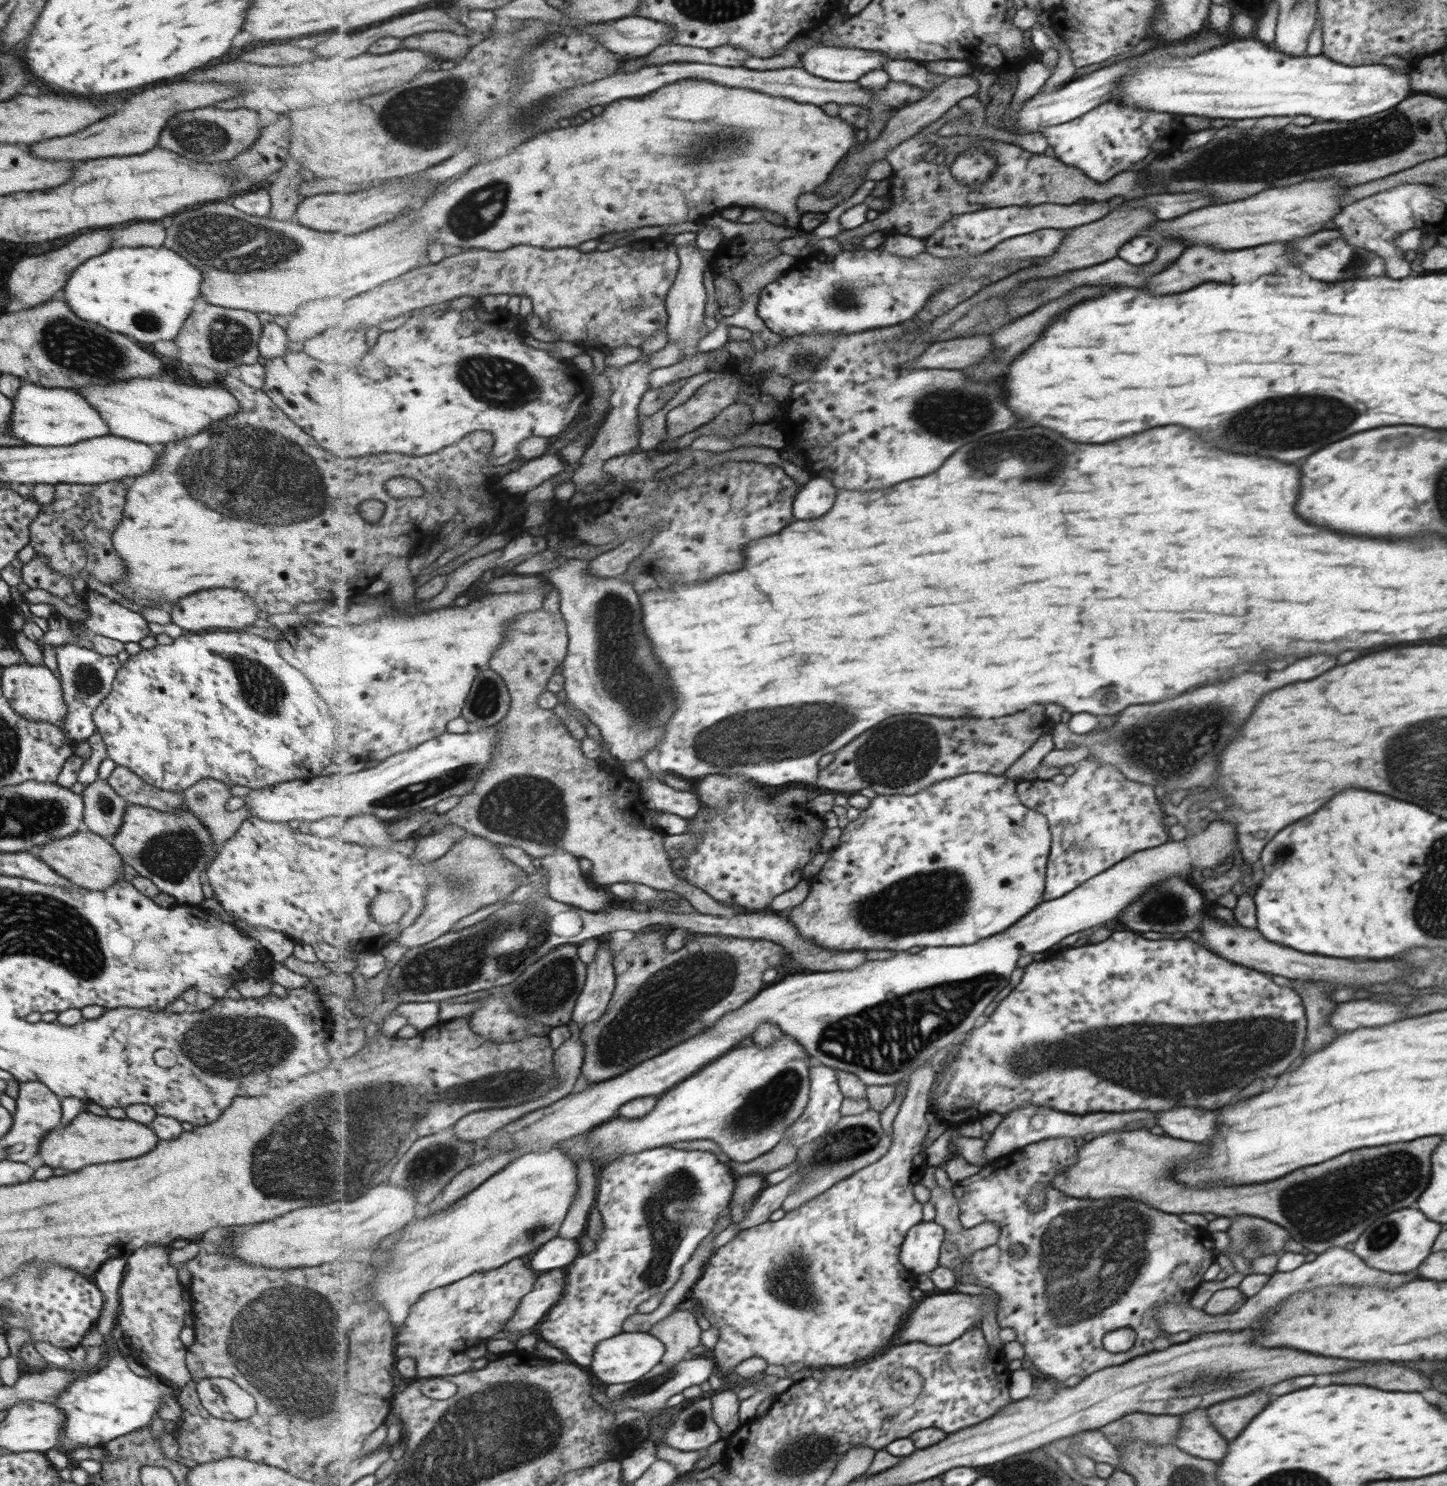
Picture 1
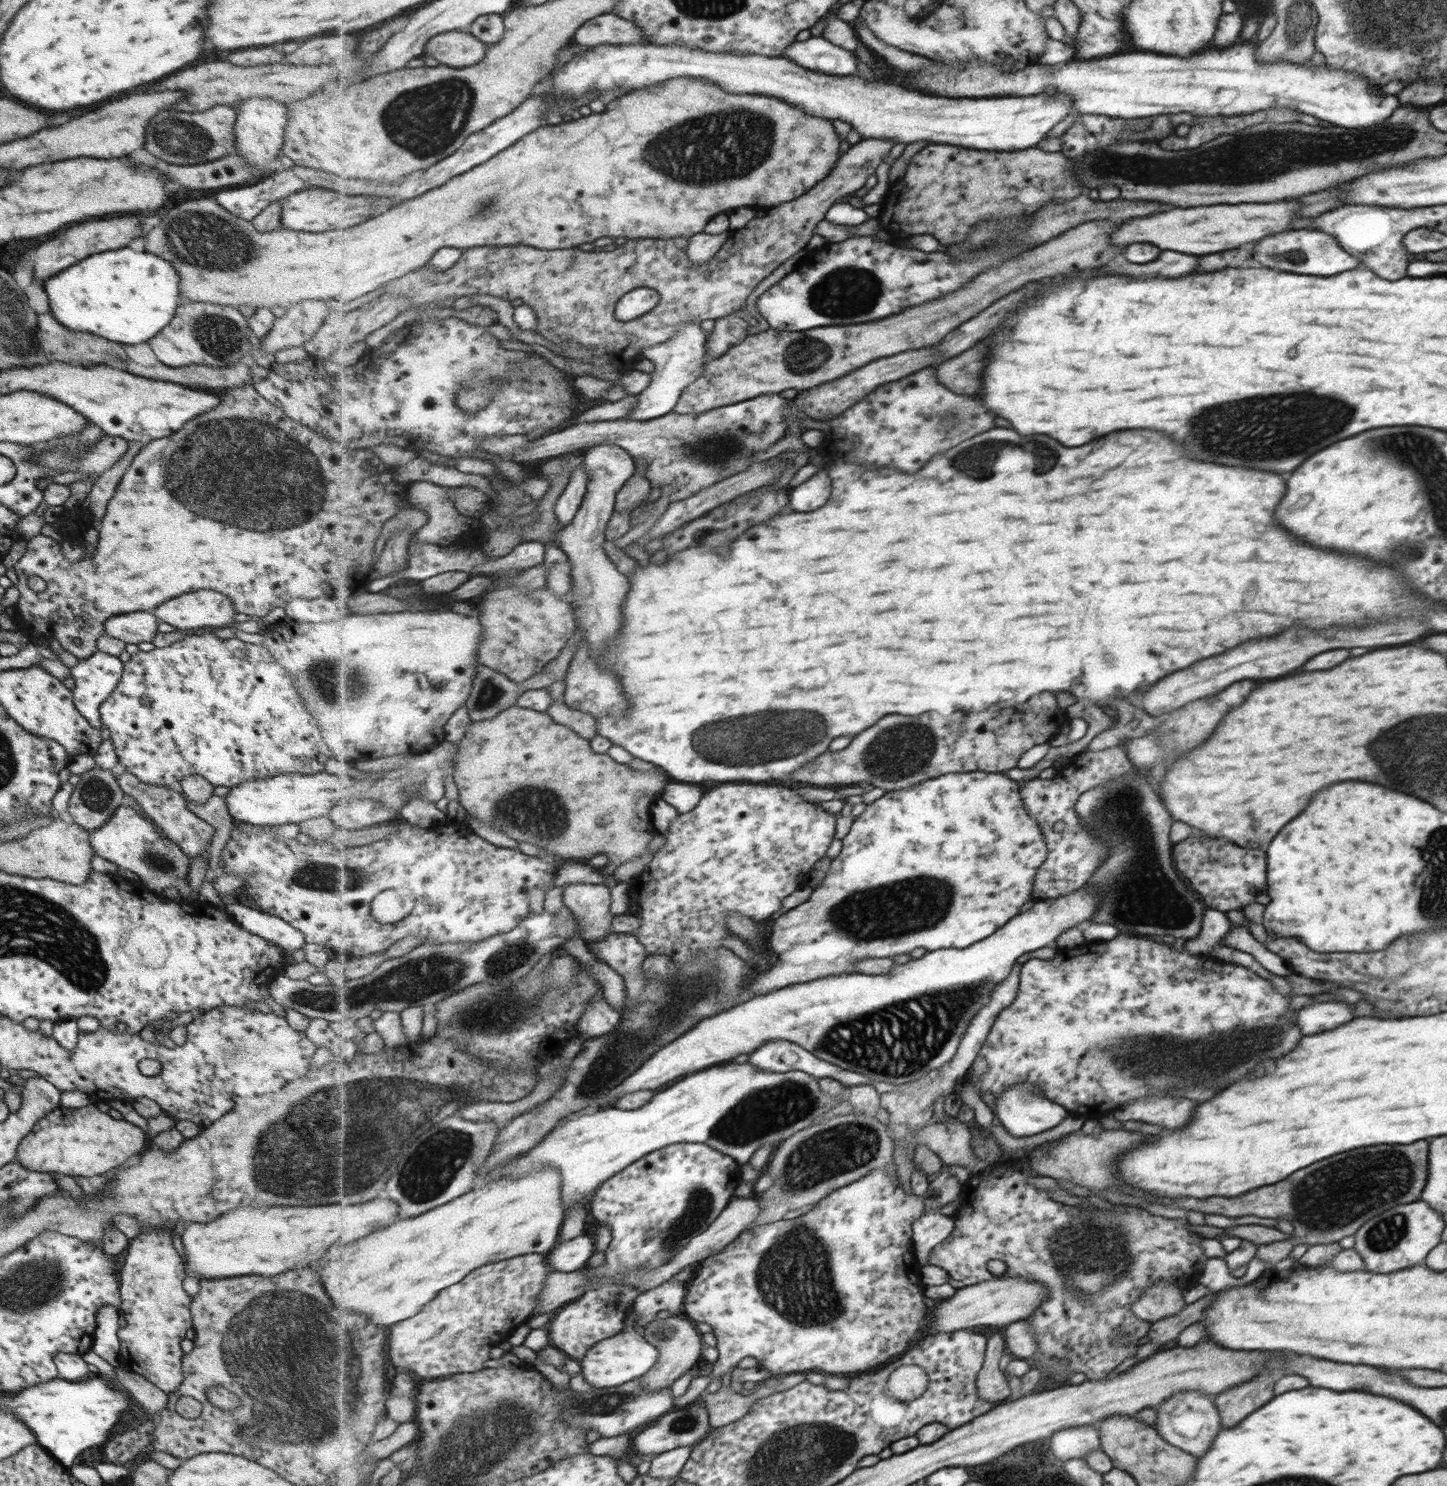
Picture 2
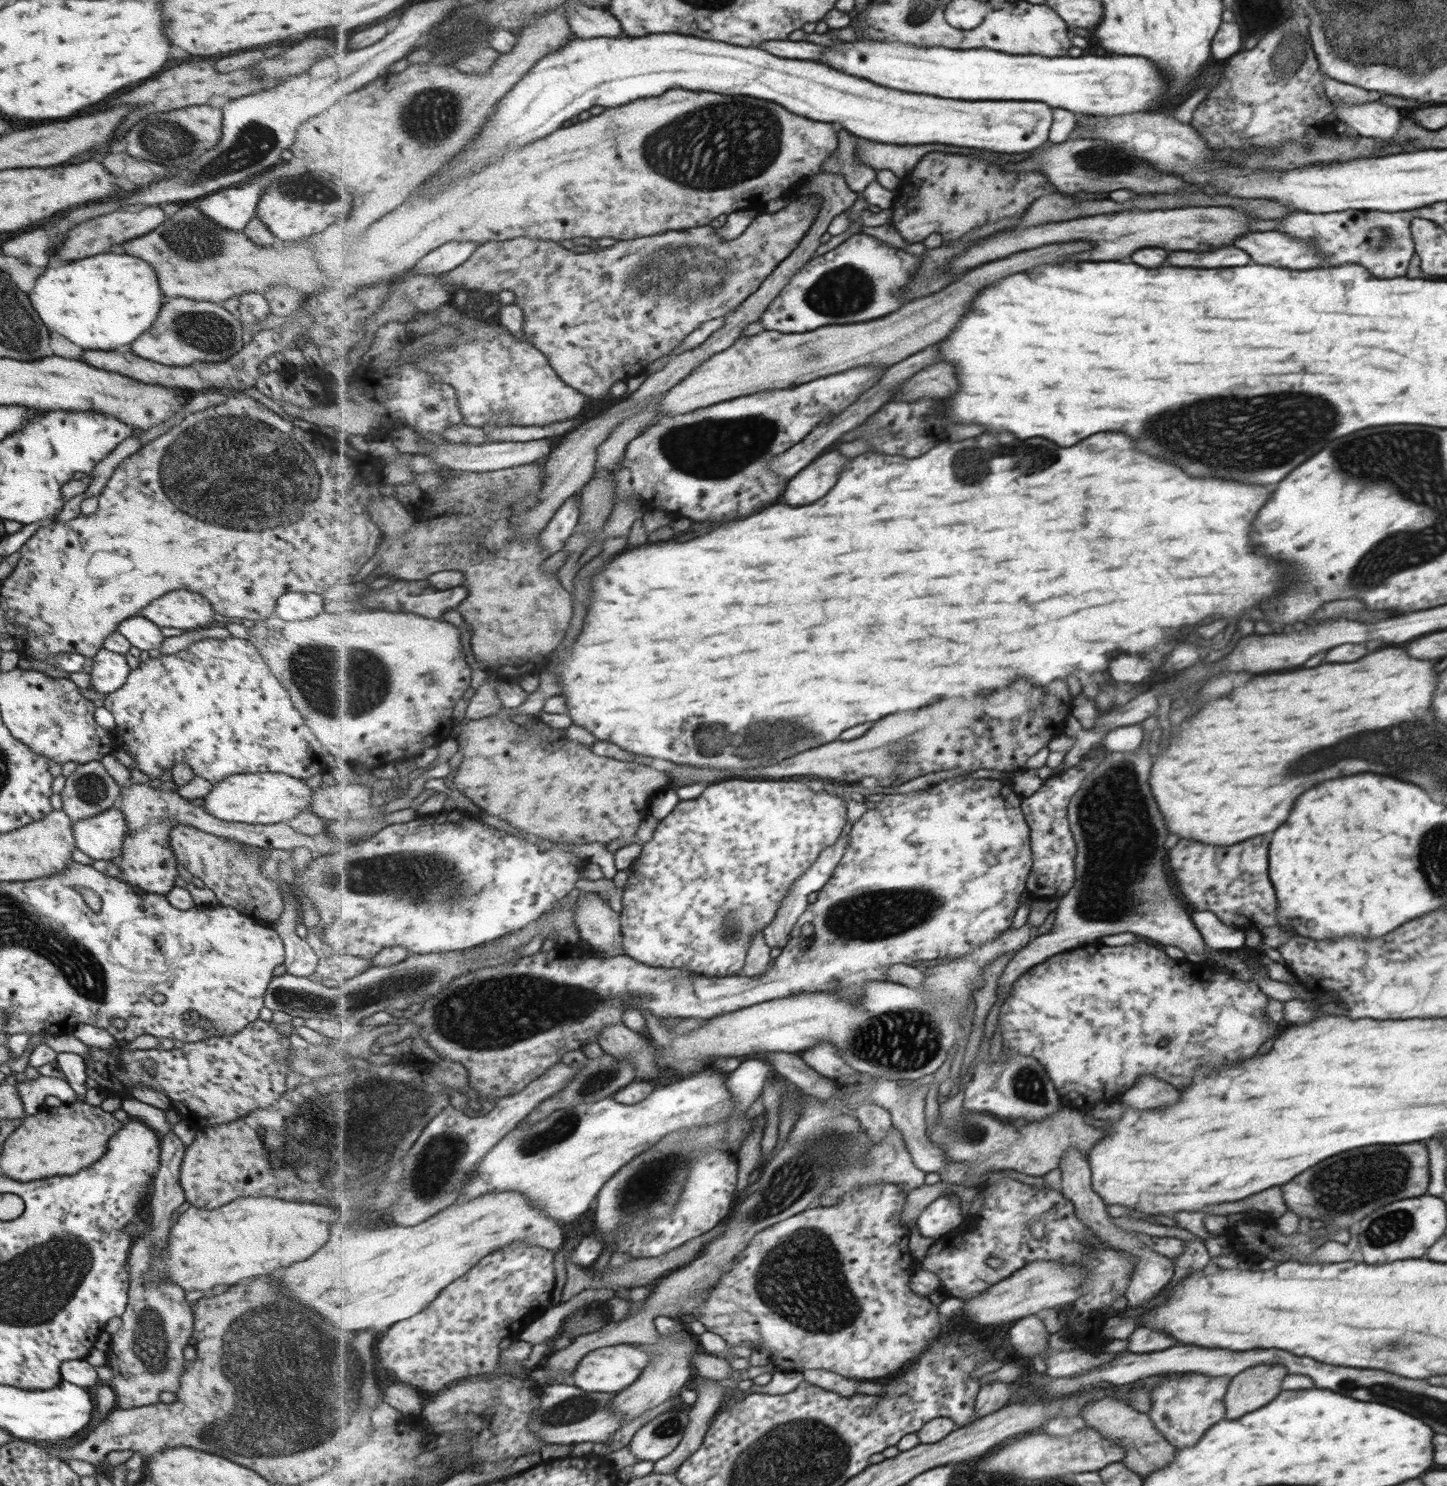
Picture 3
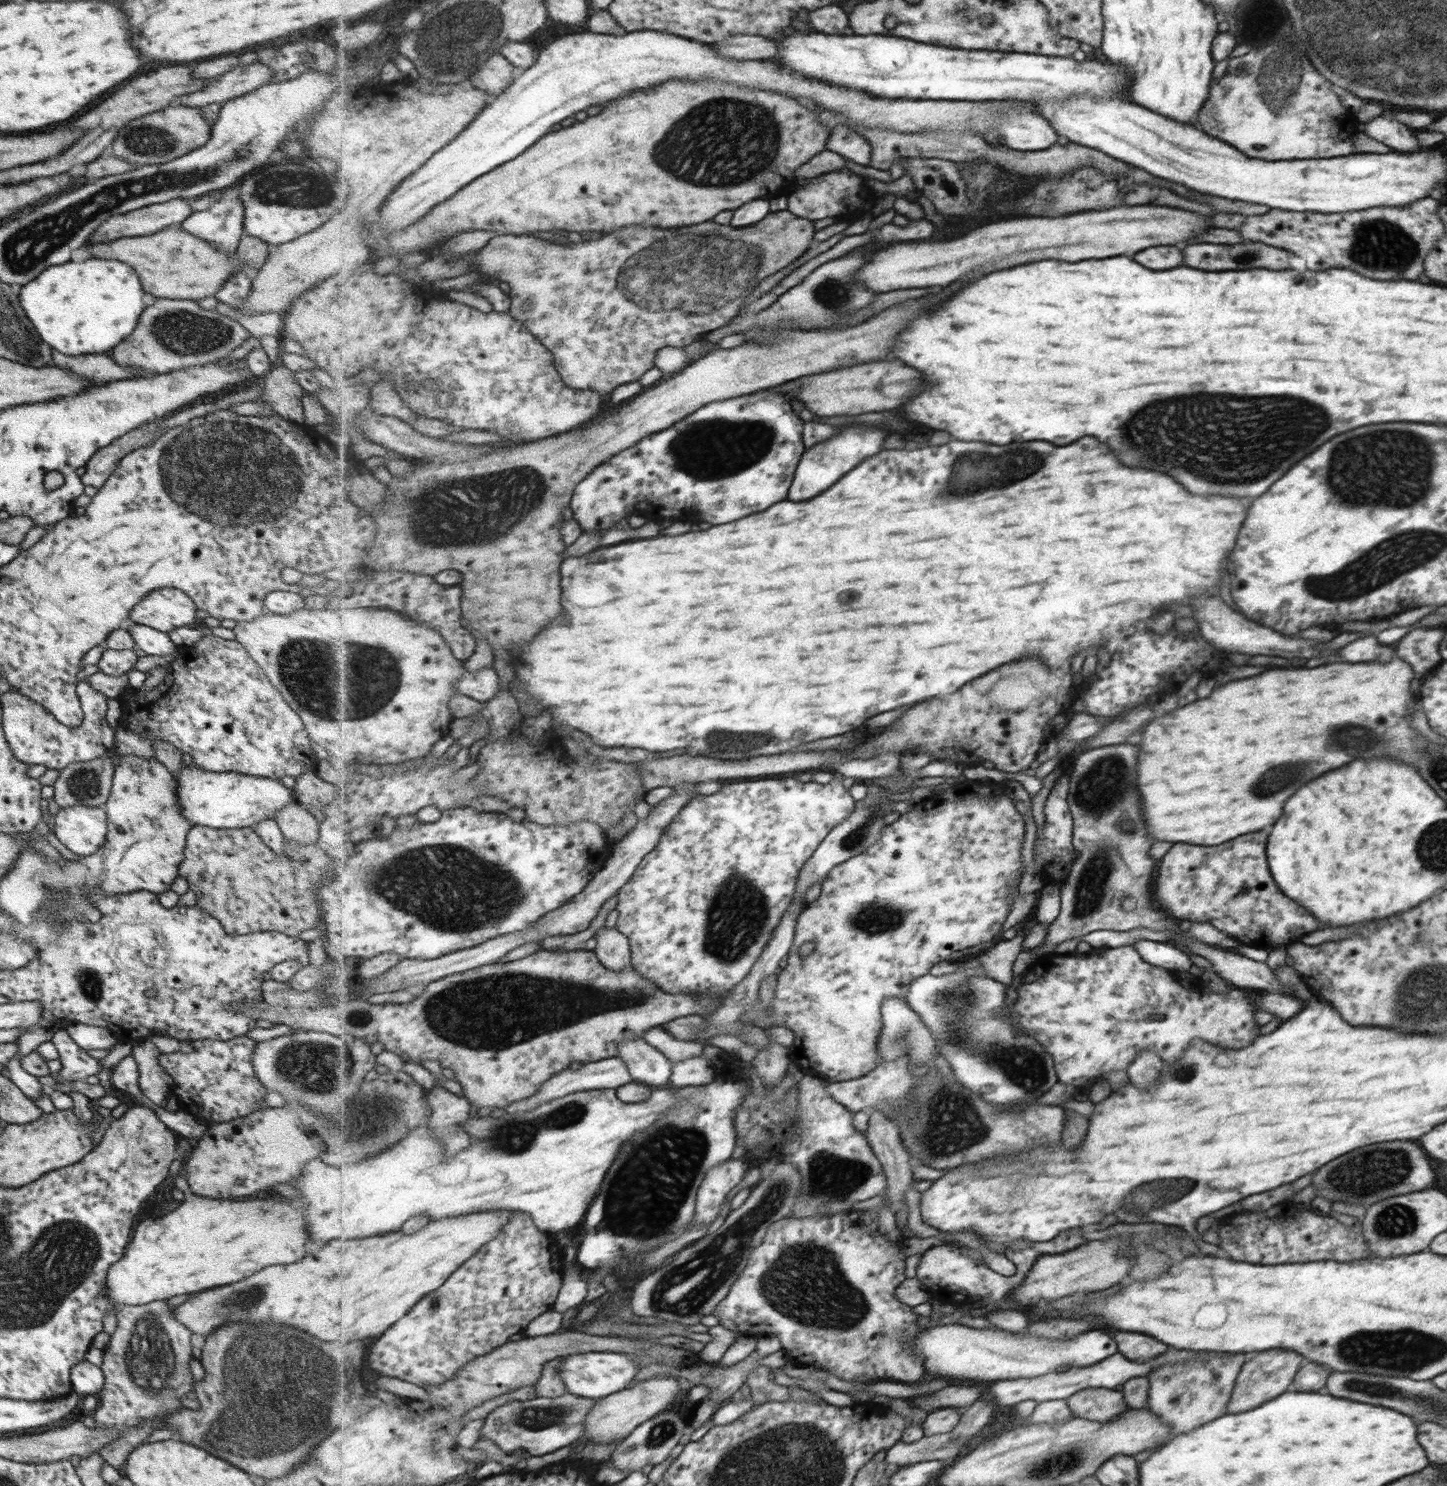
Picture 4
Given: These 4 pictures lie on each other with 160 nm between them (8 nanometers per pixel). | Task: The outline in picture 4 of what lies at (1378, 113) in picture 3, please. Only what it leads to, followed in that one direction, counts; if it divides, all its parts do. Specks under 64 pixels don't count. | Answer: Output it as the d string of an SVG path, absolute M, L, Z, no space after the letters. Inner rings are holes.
M1384 113L1382 115L1372 118L1372 120L1365 123L1366 132L1370 138L1398 150L1398 152L1418 152L1422 146L1414 134L1398 120L1394 120L1393 116Z

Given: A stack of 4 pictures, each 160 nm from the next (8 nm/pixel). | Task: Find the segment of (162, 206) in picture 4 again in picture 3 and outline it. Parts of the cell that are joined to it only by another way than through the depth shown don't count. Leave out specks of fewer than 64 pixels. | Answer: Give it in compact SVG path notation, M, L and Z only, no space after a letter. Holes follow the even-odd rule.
M148 205L146 209L139 212L112 212L106 216L98 216L94 220L82 222L72 228L70 234L66 234L66 240L62 242L62 248L54 250L54 256L62 260L82 260L86 256L102 254L112 248L112 244L122 244L126 240L144 236L146 232L152 232L156 226L160 226L165 221L164 211L159 205Z

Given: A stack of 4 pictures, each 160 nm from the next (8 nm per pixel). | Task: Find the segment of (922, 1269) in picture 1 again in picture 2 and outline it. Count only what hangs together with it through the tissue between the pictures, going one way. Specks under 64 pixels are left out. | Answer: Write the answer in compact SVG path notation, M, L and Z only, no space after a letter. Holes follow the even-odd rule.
M938 1213L924 1215L914 1225L914 1240L917 1241L919 1262L925 1265L931 1264L933 1252L937 1247L943 1246L957 1228L957 1219Z

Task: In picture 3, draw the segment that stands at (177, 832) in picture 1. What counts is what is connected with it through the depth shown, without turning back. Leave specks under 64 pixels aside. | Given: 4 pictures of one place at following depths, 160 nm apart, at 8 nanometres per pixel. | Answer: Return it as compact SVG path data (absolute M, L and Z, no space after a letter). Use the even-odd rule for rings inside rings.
M114 806L96 816L73 821L74 844L93 860L114 862L122 857L127 828L123 812Z

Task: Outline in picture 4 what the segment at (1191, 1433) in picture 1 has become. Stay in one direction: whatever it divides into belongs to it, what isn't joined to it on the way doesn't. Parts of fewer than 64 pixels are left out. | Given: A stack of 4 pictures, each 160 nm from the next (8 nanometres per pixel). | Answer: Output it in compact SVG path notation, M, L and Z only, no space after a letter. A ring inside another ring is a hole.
M1222 1354L1212 1356L1206 1362L1190 1362L1190 1364L1174 1364L1162 1366L1148 1376L1150 1380L1150 1396L1148 1406L1166 1420L1166 1426L1174 1428L1172 1434L1186 1434L1200 1428L1206 1422L1212 1422L1224 1414L1224 1408L1230 1400L1236 1376L1246 1362L1246 1354Z

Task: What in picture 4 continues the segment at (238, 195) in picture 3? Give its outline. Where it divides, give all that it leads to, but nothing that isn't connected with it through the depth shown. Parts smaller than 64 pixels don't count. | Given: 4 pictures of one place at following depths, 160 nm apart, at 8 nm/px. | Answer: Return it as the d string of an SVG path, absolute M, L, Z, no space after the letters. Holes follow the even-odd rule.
M240 197L222 198L206 210L194 211L180 226L202 240L208 241L217 251L229 255L237 250L245 232L245 210Z

